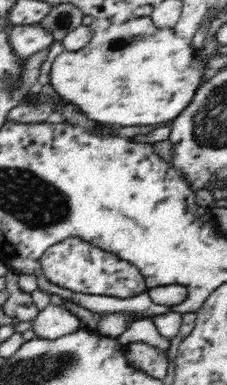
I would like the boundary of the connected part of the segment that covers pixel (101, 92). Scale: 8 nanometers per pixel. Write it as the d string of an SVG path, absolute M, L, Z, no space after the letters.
M134 18L126 24L111 23L105 30L96 30L86 46L77 51L64 50L51 63L48 84L64 103L74 104L80 114L96 124L112 127L148 126L171 123L184 112L204 76L205 60L194 57L191 40L178 38L168 30L158 30L151 18Z

